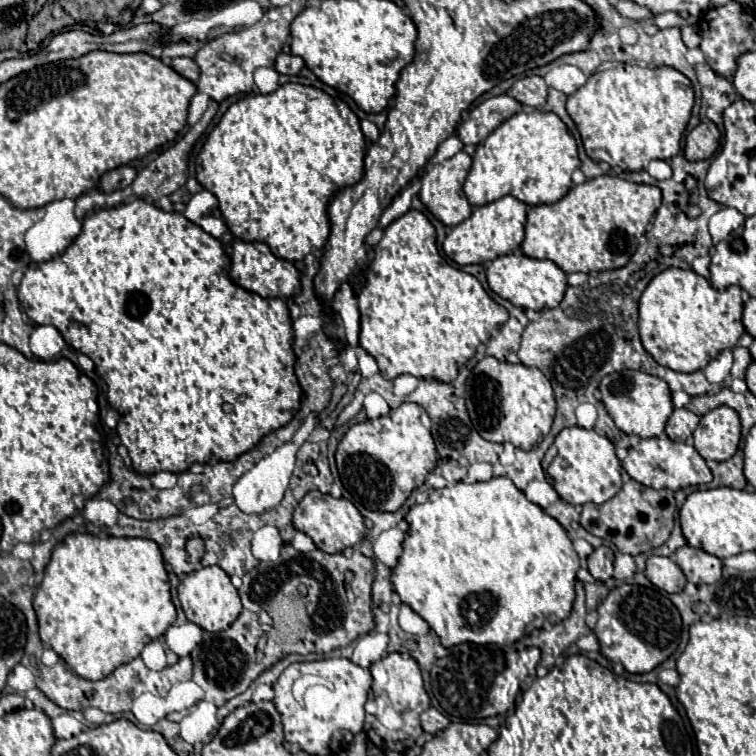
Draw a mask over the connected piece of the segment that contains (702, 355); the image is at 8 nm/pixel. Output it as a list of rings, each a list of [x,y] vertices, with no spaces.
[[[668,267],[648,283],[639,299],[639,336],[656,363],[682,373],[700,371],[724,349],[738,345],[744,333],[742,307],[740,287],[732,285],[718,291],[692,269]]]

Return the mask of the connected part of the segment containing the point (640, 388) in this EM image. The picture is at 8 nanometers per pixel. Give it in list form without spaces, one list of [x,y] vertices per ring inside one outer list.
[[[624,369],[624,371],[612,373],[612,375],[608,375],[602,381],[600,393],[602,393],[602,403],[606,405],[610,417],[614,419],[614,423],[624,433],[638,435],[642,439],[662,435],[664,433],[664,427],[666,427],[666,421],[668,421],[668,417],[674,411],[668,383],[662,381],[660,377],[648,375],[644,371]]]

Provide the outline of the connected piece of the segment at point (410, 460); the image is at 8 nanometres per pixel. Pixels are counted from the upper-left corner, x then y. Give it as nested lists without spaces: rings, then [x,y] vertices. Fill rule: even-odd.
[[[402,403],[380,419],[350,427],[336,449],[336,465],[346,491],[356,503],[372,511],[398,511],[414,487],[420,487],[426,475],[434,471],[436,461],[430,417],[416,403]]]

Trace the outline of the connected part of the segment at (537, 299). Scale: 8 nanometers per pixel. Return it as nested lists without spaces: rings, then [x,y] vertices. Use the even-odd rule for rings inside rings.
[[[516,251],[510,255],[502,255],[496,261],[492,261],[486,269],[486,277],[490,283],[490,289],[508,299],[512,305],[522,307],[522,309],[534,309],[534,311],[542,311],[542,309],[552,309],[556,305],[560,305],[564,291],[568,287],[566,283],[566,273],[550,259],[532,259],[526,257],[524,253]]]

